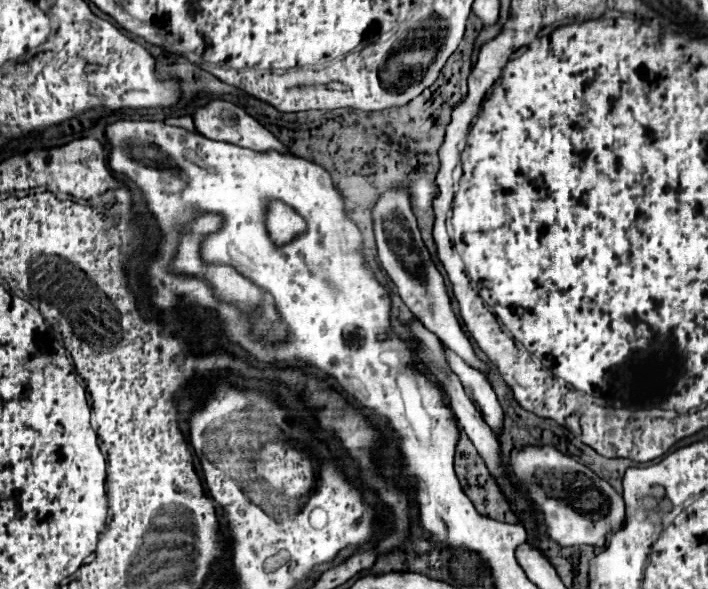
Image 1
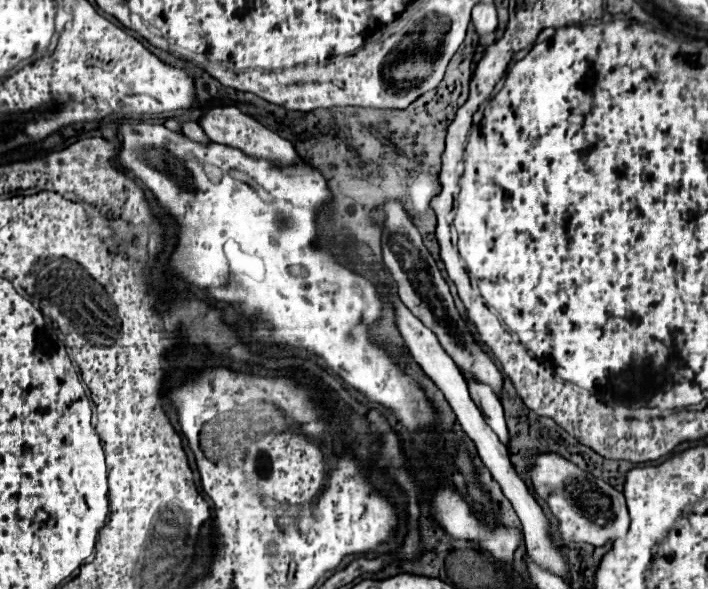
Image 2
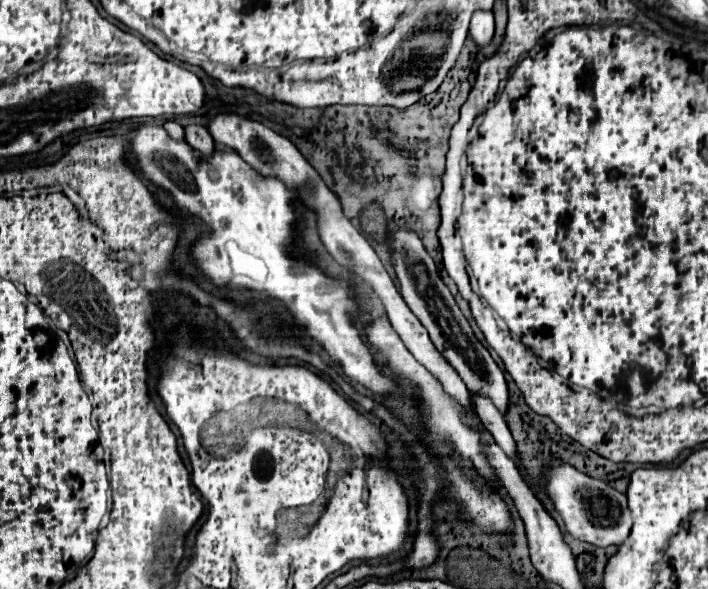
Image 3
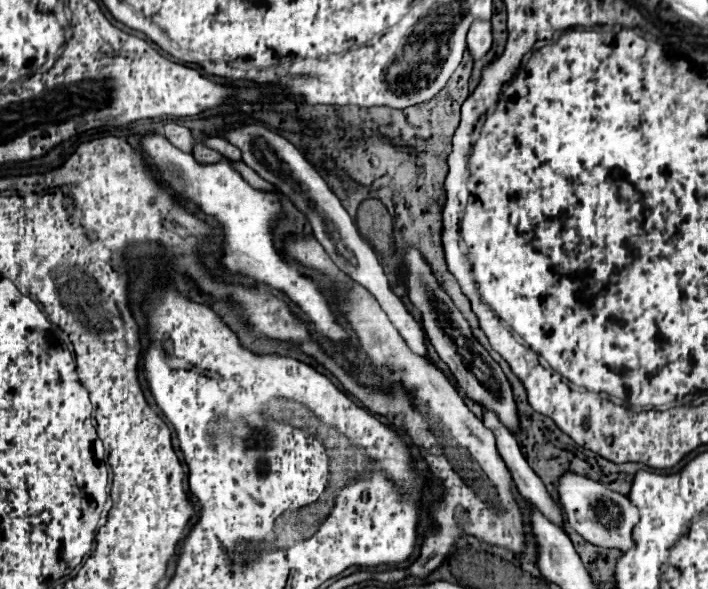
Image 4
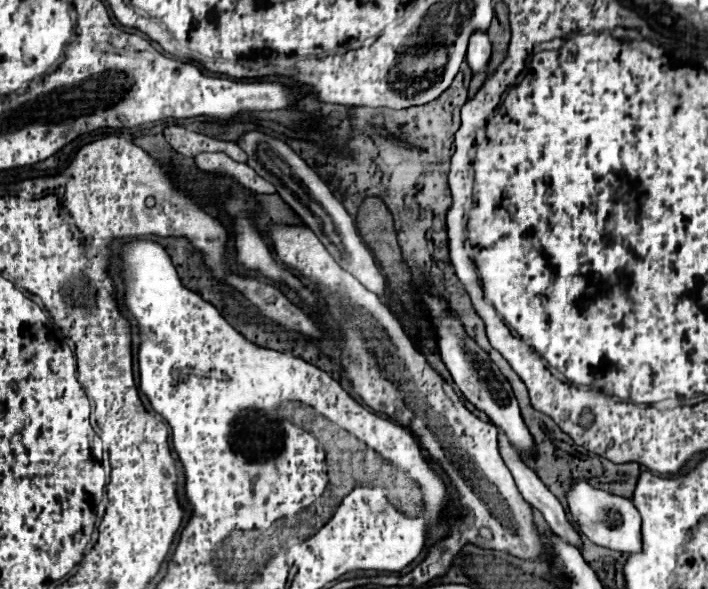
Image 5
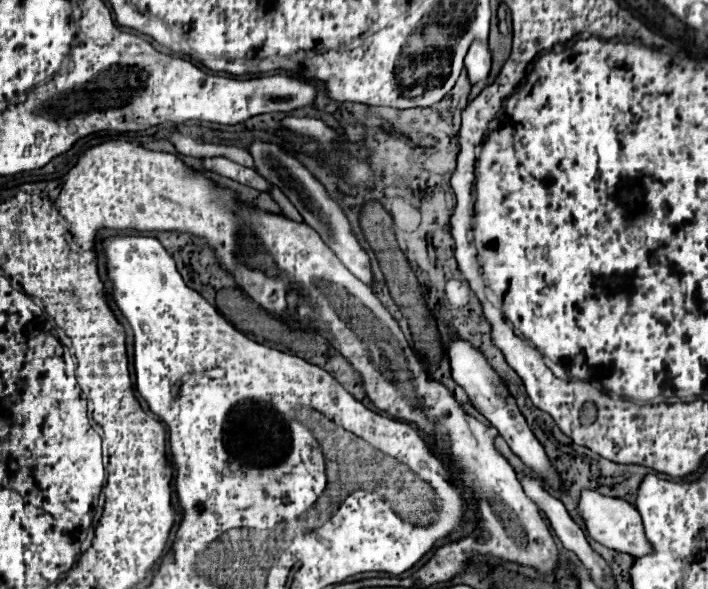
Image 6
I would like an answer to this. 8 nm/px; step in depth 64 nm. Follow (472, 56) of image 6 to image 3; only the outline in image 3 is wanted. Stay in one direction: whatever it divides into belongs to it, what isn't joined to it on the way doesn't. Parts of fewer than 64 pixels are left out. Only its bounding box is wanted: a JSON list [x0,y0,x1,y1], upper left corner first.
[470,10,494,48]

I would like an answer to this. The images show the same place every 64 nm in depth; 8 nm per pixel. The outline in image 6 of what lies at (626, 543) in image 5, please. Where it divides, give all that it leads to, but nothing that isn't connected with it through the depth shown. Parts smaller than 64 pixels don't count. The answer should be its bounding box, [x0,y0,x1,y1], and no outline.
[576,490,652,558]

